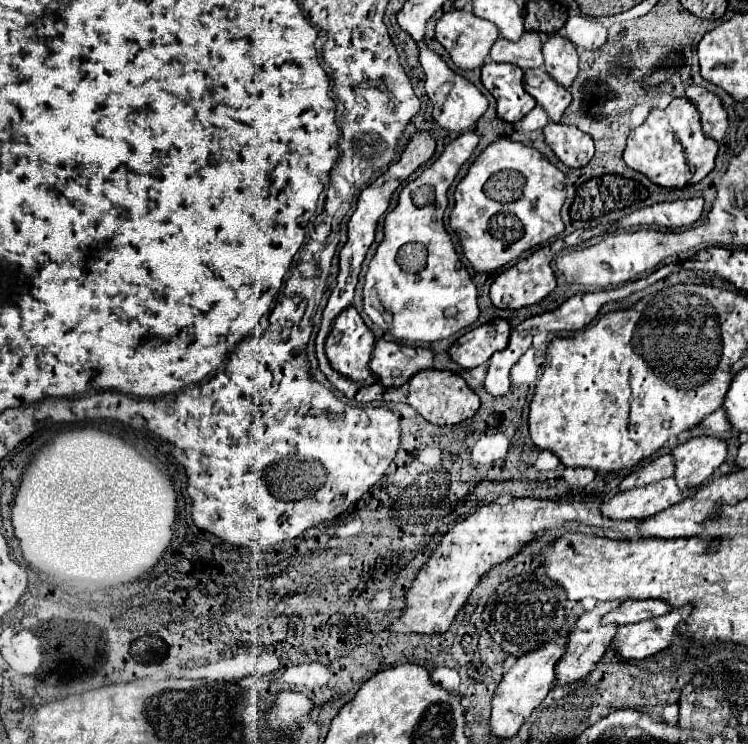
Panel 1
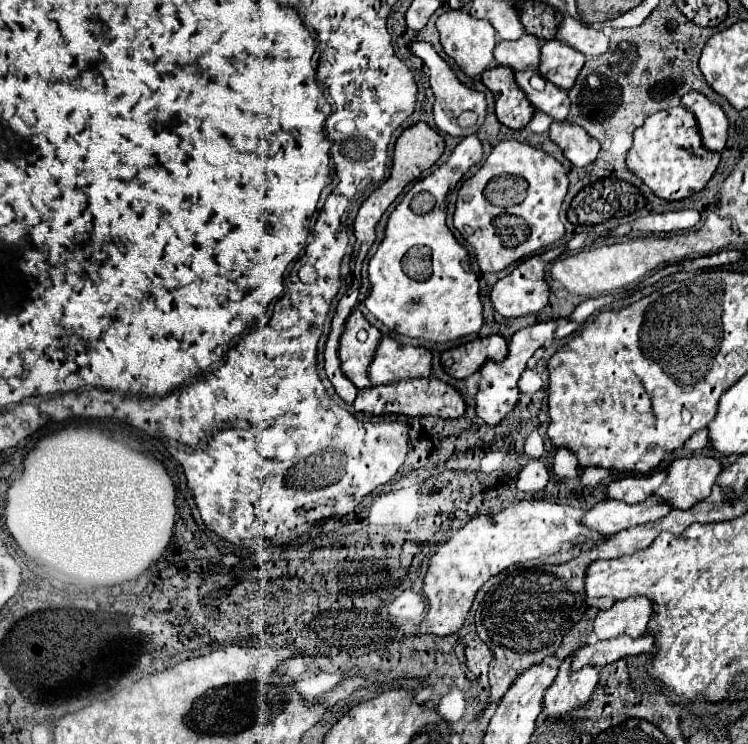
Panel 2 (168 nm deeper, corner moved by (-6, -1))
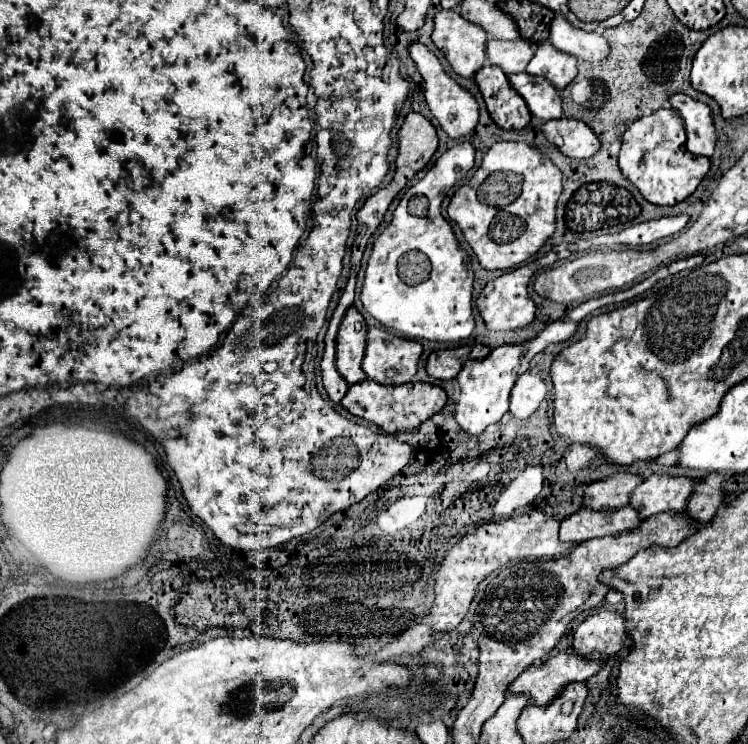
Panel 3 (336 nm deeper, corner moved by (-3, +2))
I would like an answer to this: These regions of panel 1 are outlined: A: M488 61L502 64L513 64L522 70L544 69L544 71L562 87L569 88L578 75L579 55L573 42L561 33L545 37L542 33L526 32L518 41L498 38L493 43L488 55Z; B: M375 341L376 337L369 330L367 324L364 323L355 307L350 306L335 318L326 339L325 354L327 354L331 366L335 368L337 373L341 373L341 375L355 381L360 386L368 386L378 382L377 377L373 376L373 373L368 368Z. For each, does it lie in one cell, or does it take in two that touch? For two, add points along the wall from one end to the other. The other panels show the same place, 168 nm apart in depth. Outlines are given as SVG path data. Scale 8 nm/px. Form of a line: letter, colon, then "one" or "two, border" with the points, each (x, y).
A: two, border (545, 37), (541, 47), (543, 68)
B: one

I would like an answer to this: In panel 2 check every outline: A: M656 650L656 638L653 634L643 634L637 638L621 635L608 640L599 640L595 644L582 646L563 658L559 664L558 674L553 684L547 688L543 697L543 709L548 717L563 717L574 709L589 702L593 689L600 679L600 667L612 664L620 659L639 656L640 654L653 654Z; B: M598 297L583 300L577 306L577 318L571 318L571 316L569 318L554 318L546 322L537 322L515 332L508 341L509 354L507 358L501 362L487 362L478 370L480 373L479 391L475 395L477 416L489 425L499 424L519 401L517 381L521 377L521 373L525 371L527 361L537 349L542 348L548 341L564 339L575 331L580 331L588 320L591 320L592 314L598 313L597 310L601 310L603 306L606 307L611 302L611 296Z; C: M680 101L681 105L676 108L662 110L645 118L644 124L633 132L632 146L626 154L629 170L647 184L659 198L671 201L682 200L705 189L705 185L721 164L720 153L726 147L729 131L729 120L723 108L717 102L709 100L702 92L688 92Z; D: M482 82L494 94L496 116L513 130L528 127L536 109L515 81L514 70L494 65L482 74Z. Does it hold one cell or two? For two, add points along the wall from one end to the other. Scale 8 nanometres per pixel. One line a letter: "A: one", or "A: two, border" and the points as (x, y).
A: two, border (570, 655), (571, 665), (574, 668), (579, 669), (583, 665), (588, 664), (599, 667)
B: one
C: two, border (681, 105), (686, 107), (694, 116), (702, 143), (710, 150), (720, 152)
D: one

